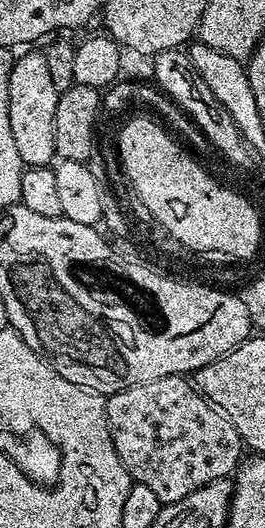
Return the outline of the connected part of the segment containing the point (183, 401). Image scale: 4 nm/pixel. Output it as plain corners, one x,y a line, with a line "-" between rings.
163,376
163,380
147,380
147,384
123,388
105,398
105,411
109,435
119,460
123,460
123,468
127,468
133,482
147,484
163,504
183,500
183,496
191,496
191,492
211,484
211,480
229,478
242,461
243,443
235,424
188,377

